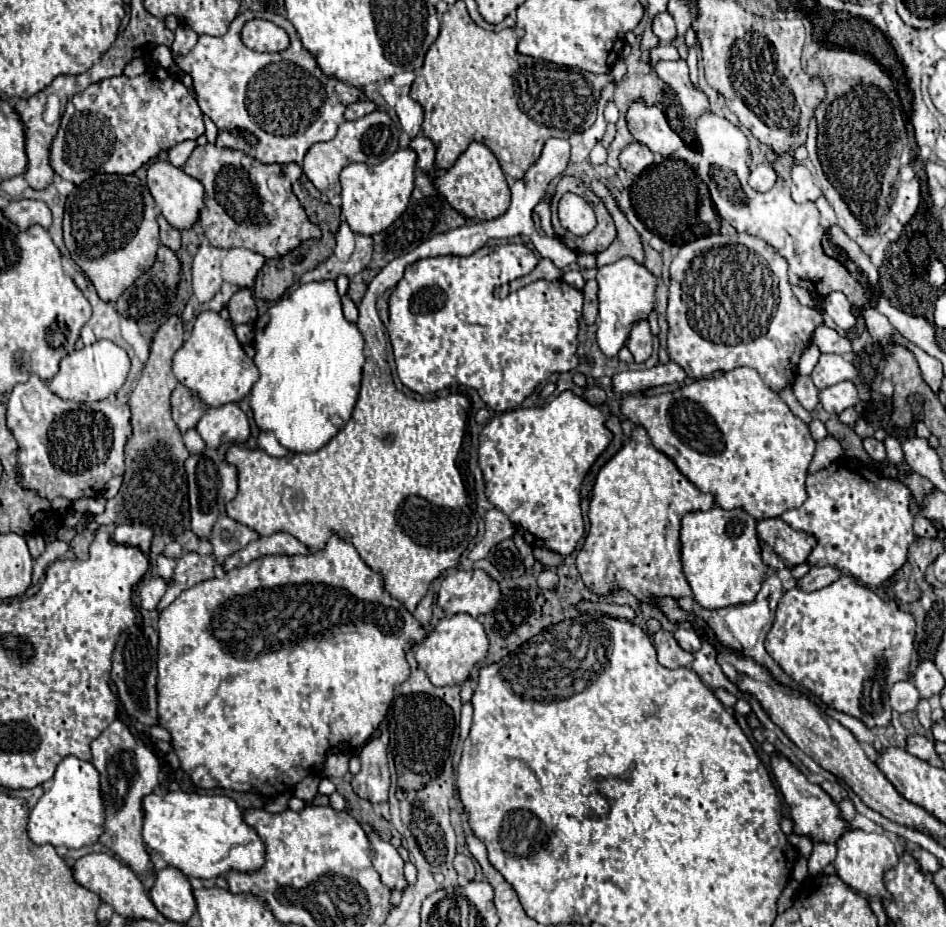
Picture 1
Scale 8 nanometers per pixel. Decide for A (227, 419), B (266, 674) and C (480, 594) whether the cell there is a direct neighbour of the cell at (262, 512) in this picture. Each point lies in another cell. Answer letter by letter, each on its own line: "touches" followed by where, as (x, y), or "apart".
A: touches (235, 443)
B: touches (367, 566)
C: touches (447, 571)

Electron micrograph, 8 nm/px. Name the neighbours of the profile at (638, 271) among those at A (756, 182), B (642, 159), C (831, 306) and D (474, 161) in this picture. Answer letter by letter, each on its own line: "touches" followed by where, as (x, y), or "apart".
A: apart
B: apart
C: apart
D: apart

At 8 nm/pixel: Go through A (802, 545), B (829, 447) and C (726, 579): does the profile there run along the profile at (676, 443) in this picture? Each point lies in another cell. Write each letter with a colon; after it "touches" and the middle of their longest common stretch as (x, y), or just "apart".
A: touches (768, 518)
B: touches (812, 458)
C: touches (736, 508)

